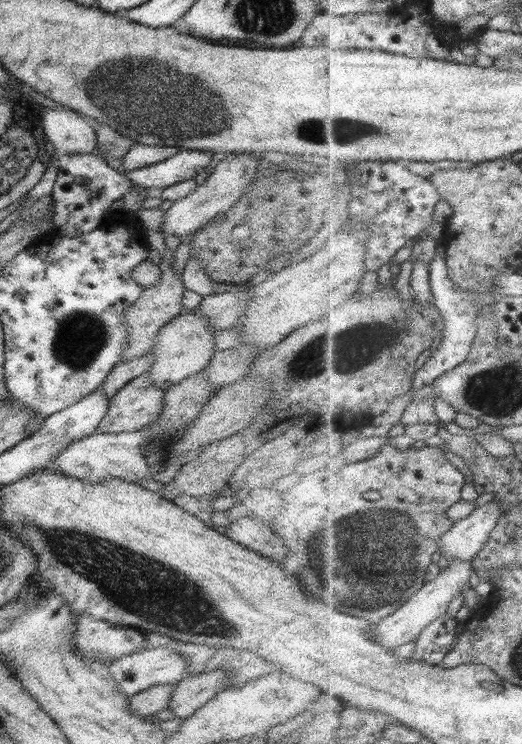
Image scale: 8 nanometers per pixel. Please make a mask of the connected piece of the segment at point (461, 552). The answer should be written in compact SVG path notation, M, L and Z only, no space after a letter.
M495 499L477 507L469 517L456 521L454 528L440 537L439 554L464 562L475 559L484 551L504 514L502 504Z

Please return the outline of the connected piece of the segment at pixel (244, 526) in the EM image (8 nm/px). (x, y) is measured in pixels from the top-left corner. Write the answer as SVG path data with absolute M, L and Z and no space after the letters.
M250 516L240 518L234 524L230 523L223 531L230 541L254 550L264 558L283 562L289 555L288 549L277 536L278 532L274 532L270 524L262 524L260 520L254 520Z

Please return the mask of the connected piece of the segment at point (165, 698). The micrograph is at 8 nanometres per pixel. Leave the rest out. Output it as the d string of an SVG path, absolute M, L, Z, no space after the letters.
M174 684L154 685L130 697L130 712L140 716L151 717L164 710L172 699Z

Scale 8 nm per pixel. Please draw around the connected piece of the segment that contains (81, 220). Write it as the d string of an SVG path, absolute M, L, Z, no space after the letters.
M60 154L55 158L56 182L53 185L54 231L62 236L78 236L92 232L109 215L108 208L116 200L125 198L130 192L138 192L138 187L124 175L124 172L110 167L104 158L88 154Z

